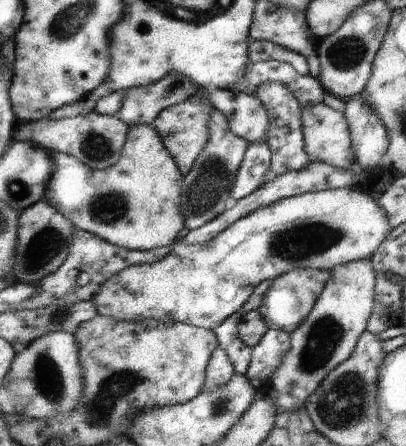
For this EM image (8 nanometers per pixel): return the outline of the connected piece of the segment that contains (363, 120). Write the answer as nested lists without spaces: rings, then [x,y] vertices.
[[[362,96],[345,100],[343,115],[351,125],[356,162],[367,171],[376,168],[390,146],[390,133],[383,120]]]

